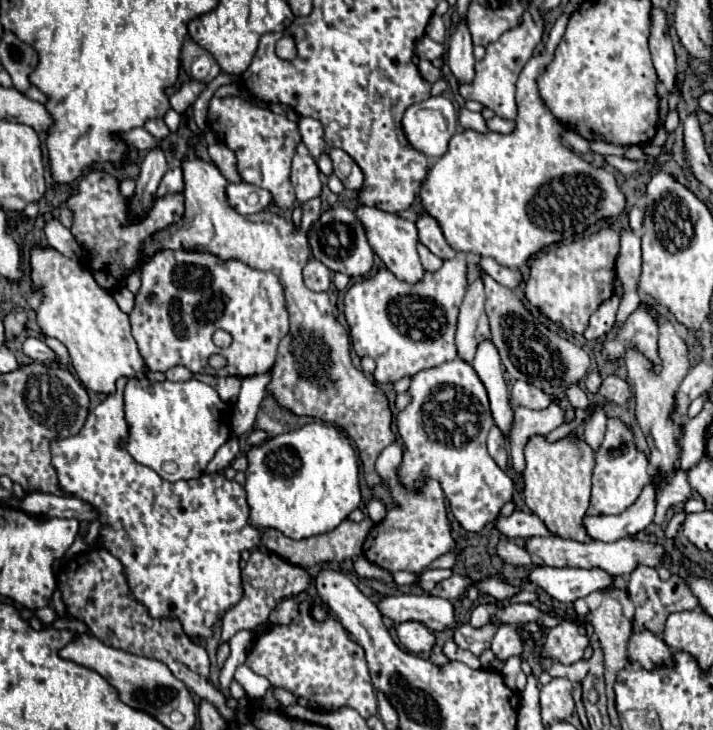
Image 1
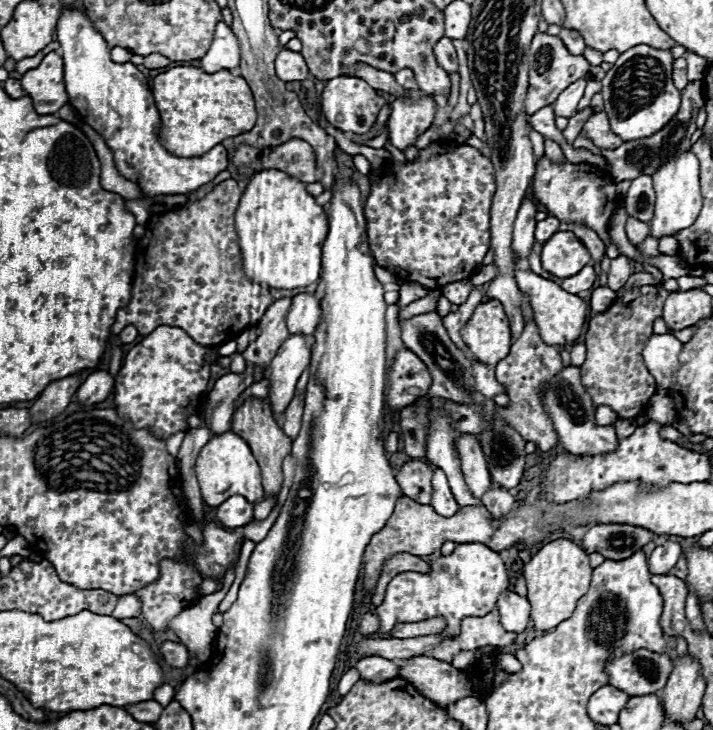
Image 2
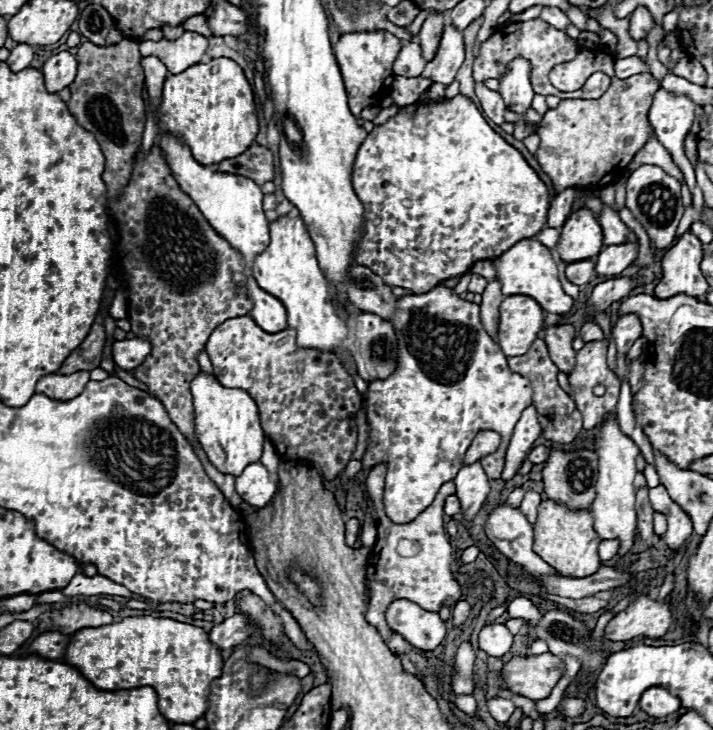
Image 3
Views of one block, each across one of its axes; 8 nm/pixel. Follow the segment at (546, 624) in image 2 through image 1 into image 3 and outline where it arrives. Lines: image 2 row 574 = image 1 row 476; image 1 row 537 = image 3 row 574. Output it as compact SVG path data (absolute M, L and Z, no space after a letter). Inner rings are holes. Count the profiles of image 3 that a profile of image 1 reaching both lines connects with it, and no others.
M544 500L538 506L538 520L534 524L534 552L542 560L546 560L558 574L584 578L596 572L600 568L598 544L600 540L592 528L592 516L588 510L572 512L552 500Z

